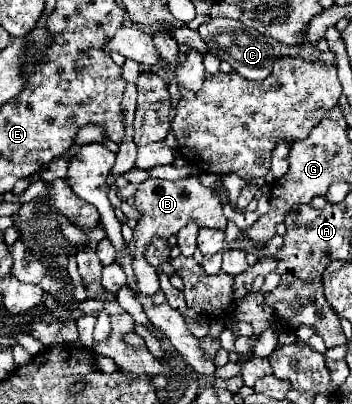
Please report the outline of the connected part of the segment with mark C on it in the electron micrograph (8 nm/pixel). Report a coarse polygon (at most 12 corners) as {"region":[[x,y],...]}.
{"region":[[217,17],[201,39],[249,81],[271,73],[275,59],[335,63],[331,49],[285,45],[243,23]]}

